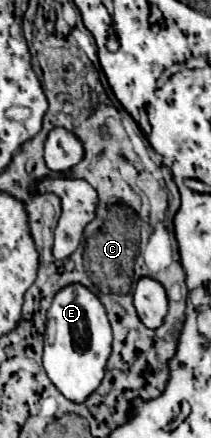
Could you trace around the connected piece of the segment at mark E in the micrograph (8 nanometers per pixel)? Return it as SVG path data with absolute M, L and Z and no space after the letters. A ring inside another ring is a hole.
M83 284L63 286L47 310L47 328L43 336L43 366L51 382L65 398L83 402L101 384L109 354L111 326L101 300Z

